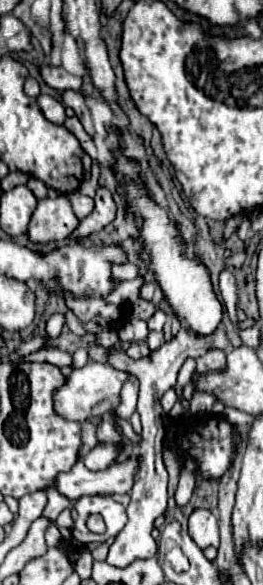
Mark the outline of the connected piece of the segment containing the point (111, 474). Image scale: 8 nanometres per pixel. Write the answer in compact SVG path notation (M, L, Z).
M79 458L69 472L57 474L53 488L73 502L83 496L127 494L133 486L135 472L137 472L137 458L129 458L121 464L111 464L107 470L101 472L89 470Z

